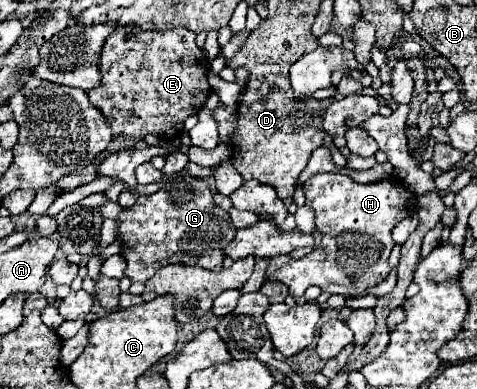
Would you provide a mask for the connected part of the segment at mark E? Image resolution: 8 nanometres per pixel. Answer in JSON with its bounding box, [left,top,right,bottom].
[88,28,210,156]

